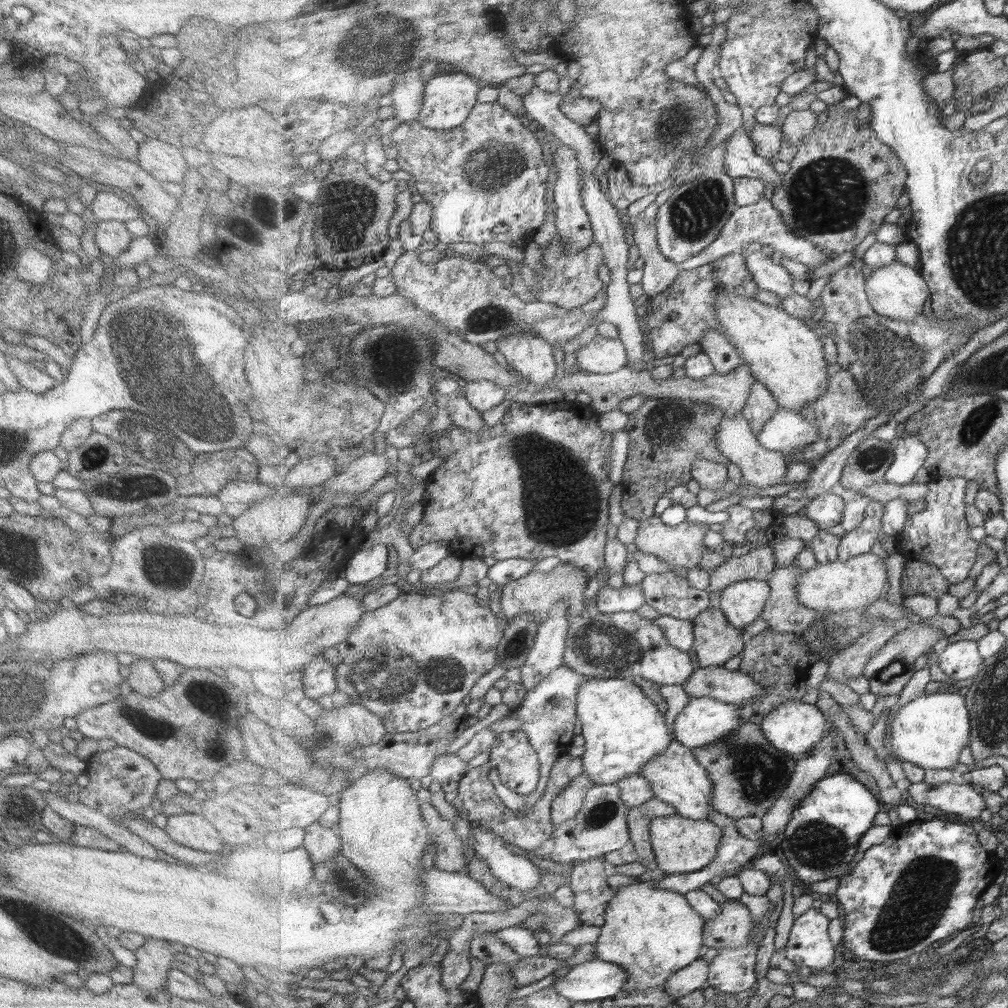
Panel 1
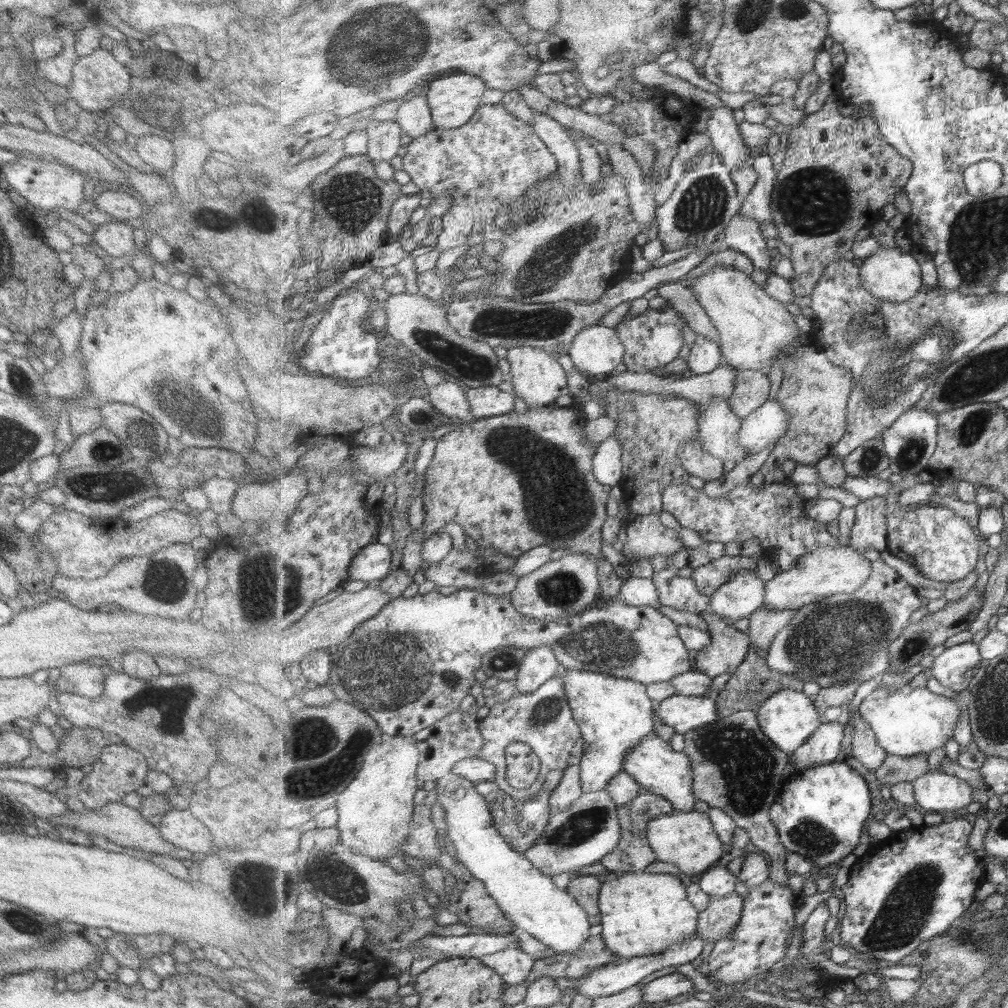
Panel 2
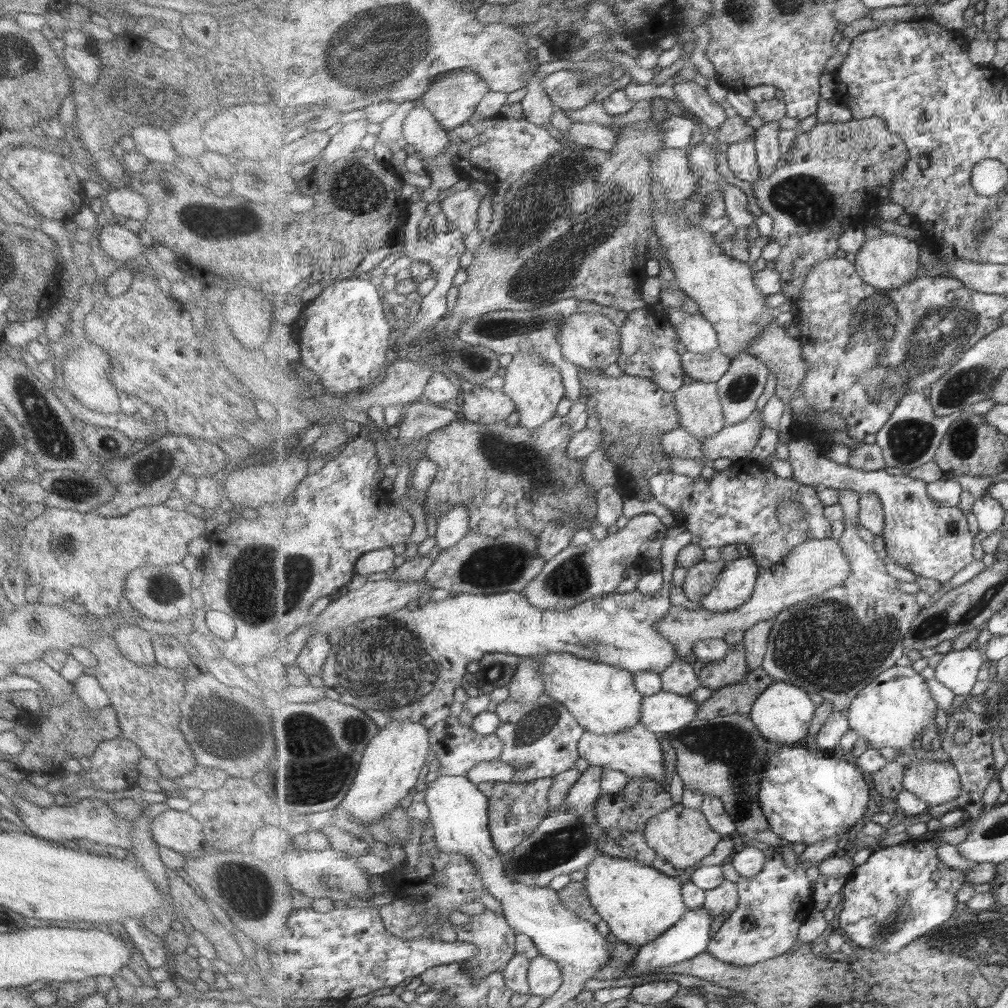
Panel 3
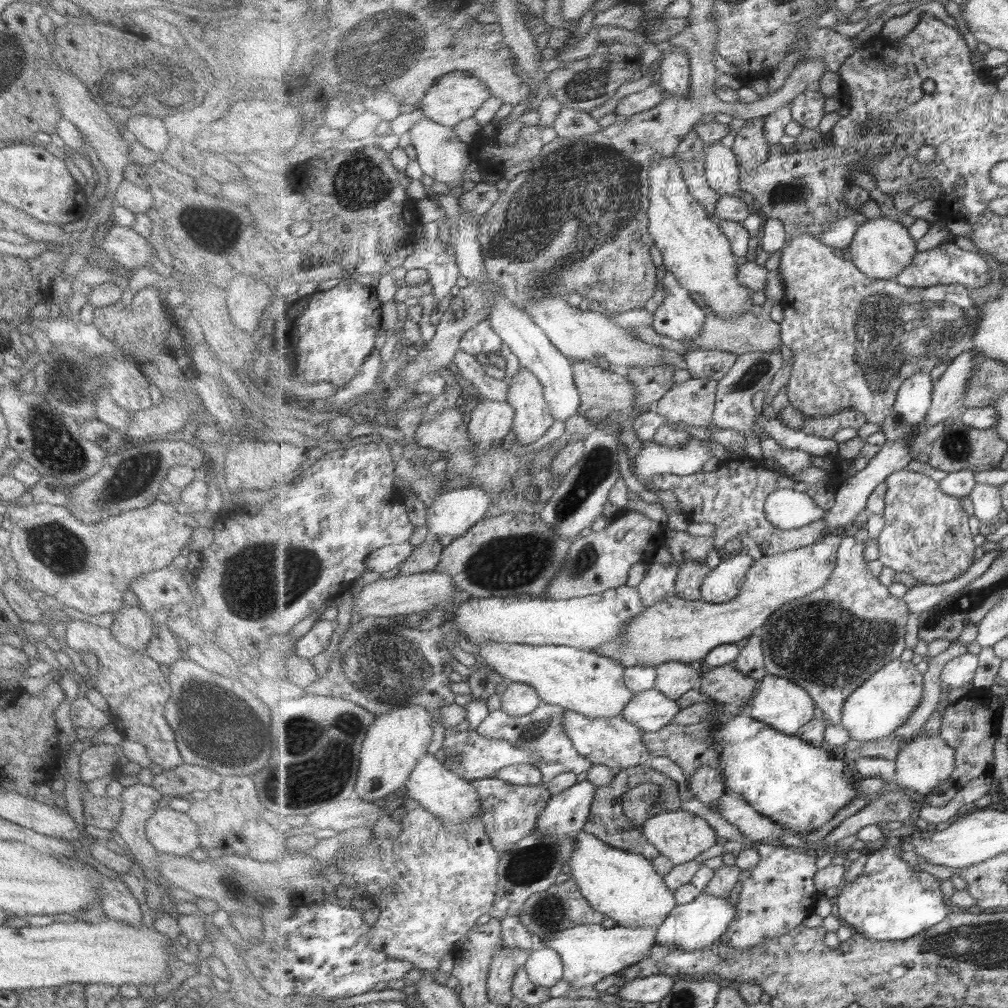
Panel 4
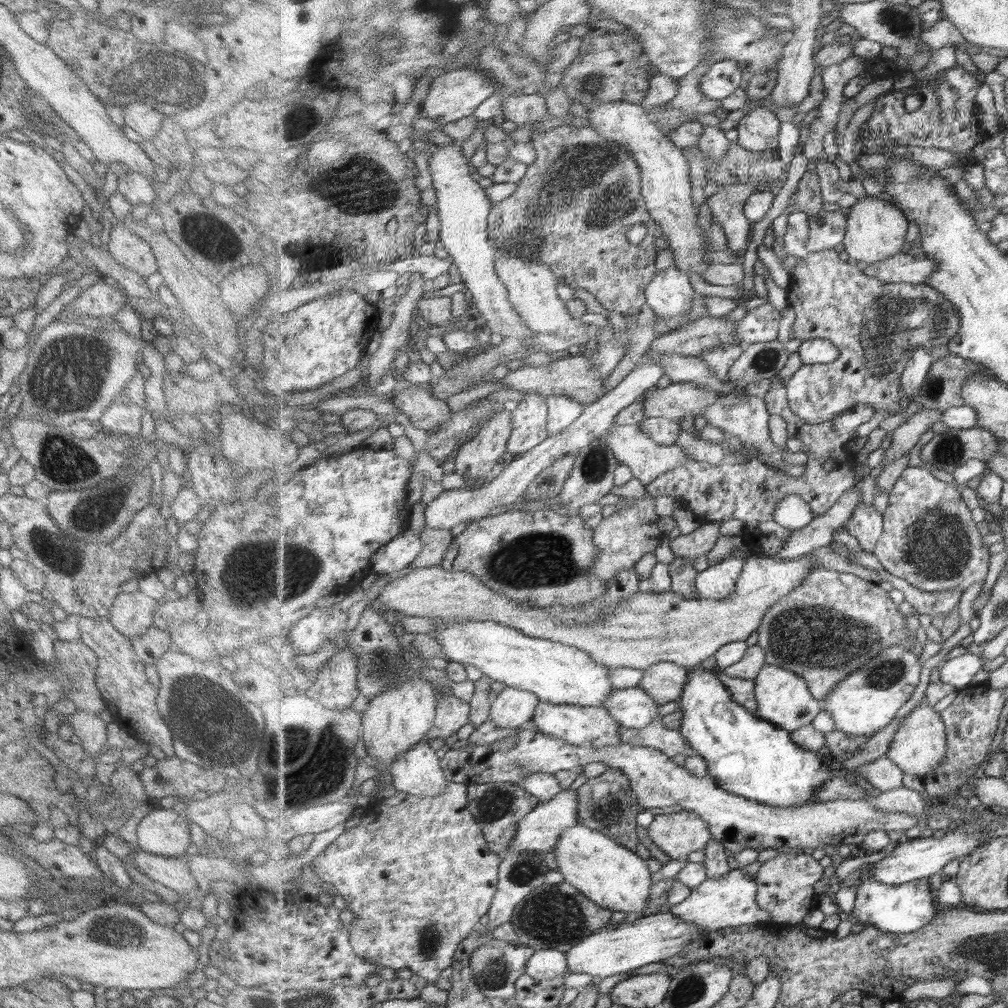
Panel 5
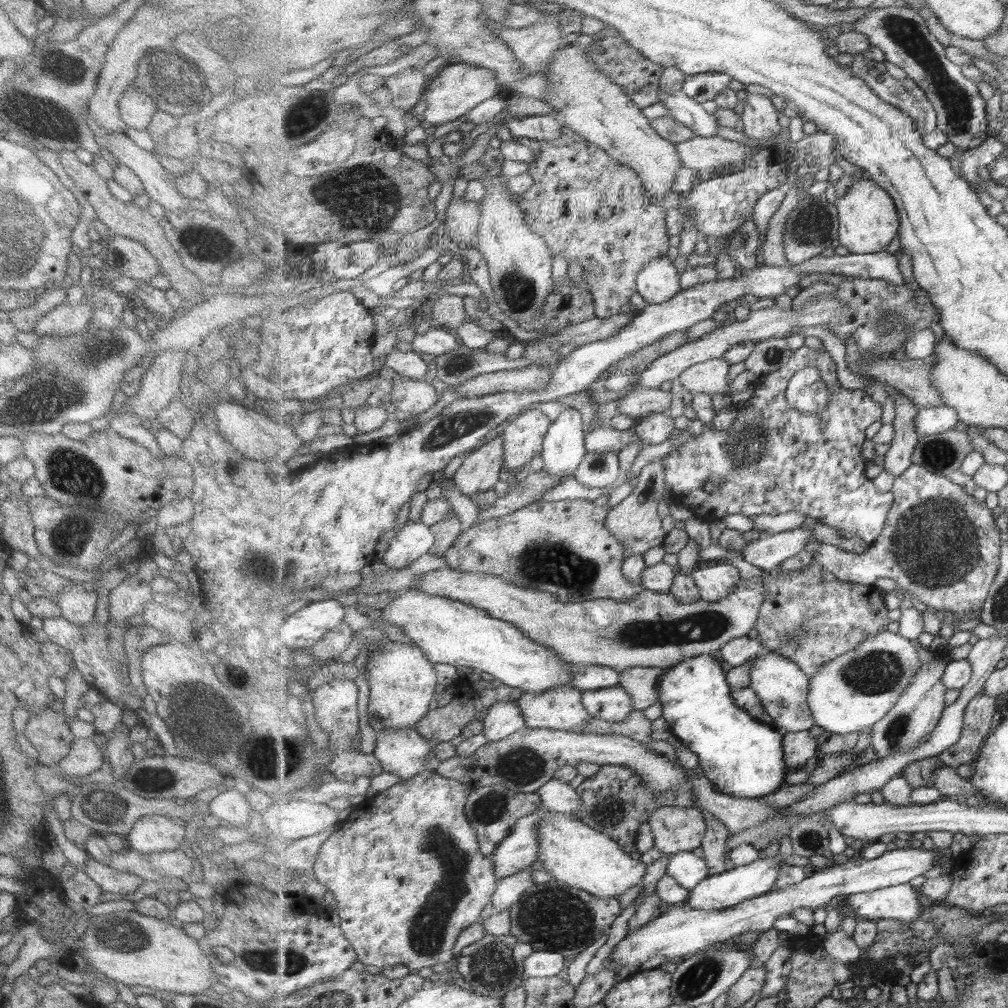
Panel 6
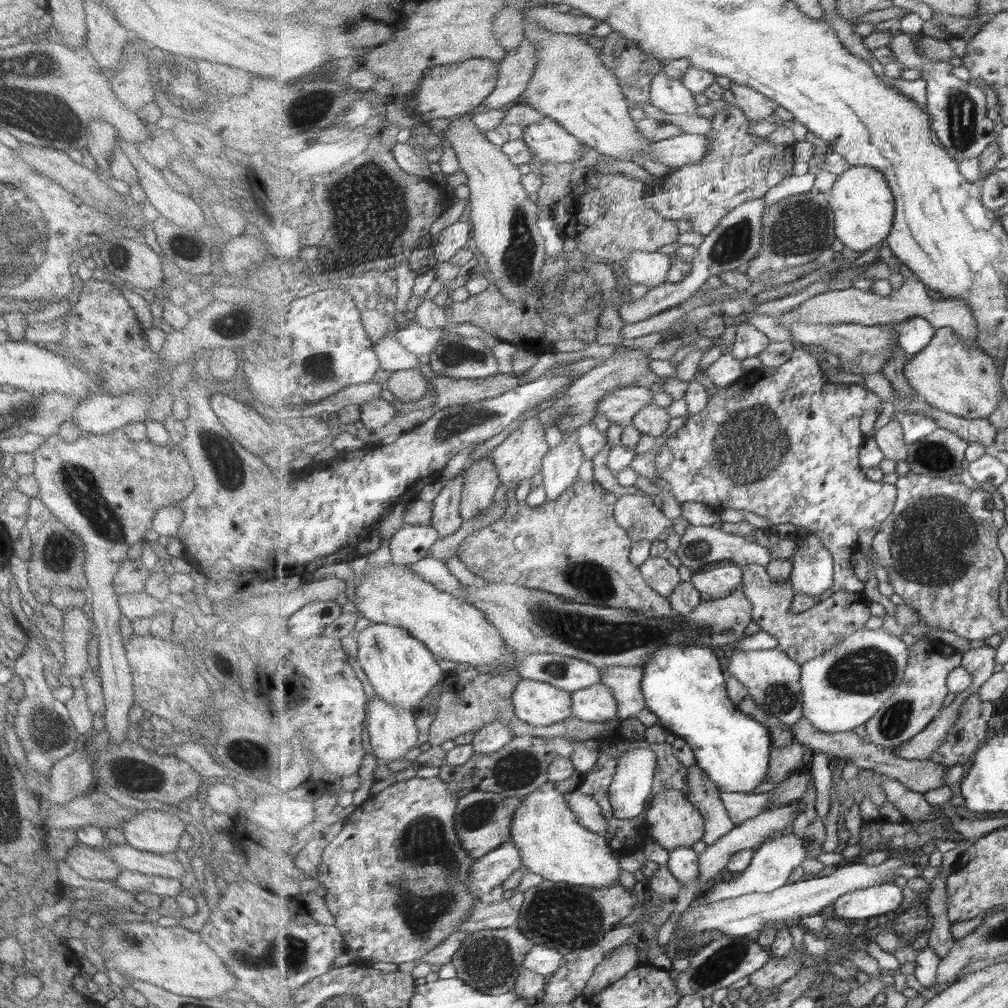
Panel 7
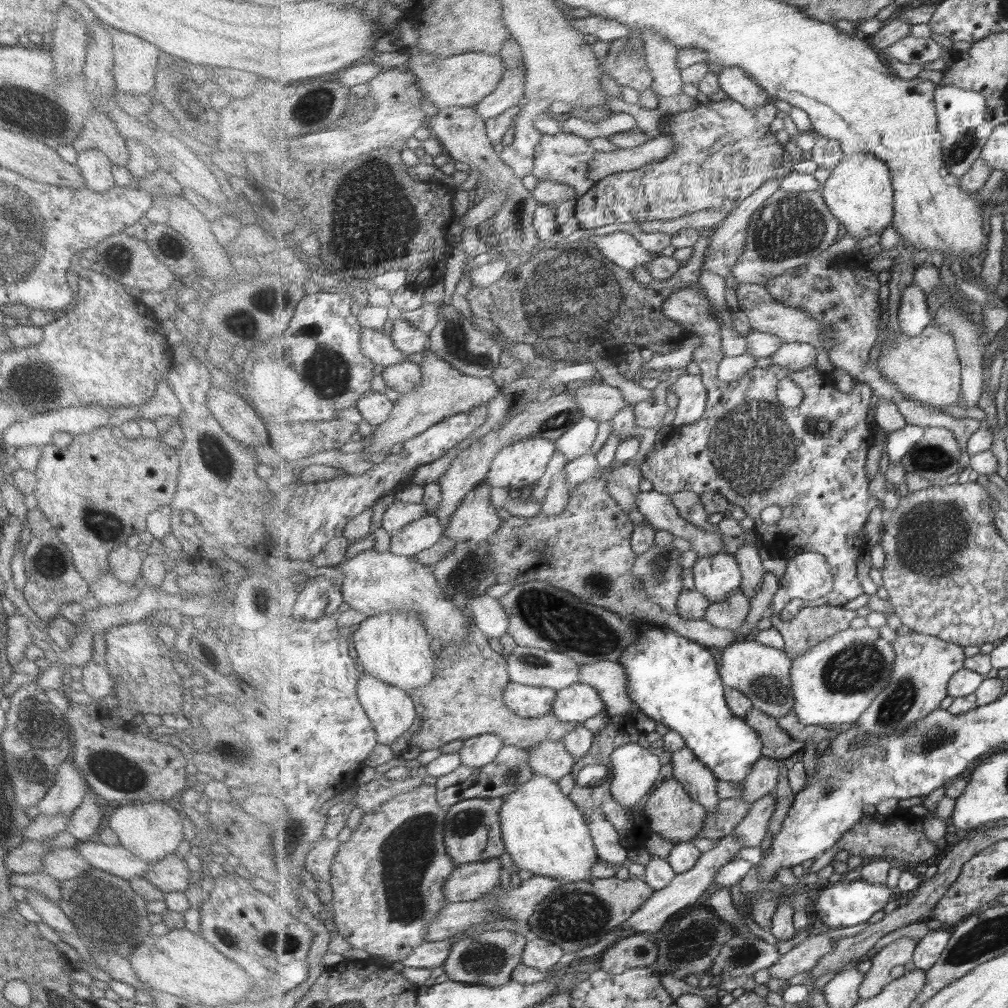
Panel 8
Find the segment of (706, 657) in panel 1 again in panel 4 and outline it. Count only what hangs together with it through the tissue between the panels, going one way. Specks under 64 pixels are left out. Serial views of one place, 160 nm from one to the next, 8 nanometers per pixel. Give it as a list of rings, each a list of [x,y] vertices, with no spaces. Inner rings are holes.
[[[733,662],[722,667],[713,667],[702,675],[700,690],[713,701],[740,708],[751,701],[757,686],[758,681],[741,673]]]

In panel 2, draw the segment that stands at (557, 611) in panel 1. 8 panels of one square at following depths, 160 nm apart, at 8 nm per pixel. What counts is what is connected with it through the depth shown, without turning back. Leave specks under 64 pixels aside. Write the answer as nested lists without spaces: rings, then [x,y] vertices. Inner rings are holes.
[[[541,645],[529,649],[515,679],[516,690],[518,693],[533,694],[545,682],[558,675],[561,669],[556,650],[552,646]]]

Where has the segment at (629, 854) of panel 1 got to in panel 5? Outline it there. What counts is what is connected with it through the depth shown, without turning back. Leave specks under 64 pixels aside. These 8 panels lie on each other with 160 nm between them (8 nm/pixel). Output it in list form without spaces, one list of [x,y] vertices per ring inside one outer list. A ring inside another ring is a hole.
[[[610,768],[597,778],[588,779],[577,789],[580,798],[579,825],[591,828],[613,837],[625,848],[632,849],[639,856],[649,859],[652,852],[640,841],[638,836],[637,813],[647,811],[638,801],[638,794],[633,790],[630,778],[622,769]]]

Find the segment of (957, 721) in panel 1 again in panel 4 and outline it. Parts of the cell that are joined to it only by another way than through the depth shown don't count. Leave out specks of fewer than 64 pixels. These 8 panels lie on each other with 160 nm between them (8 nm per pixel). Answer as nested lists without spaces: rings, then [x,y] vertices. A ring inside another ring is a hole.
[[[896,658],[867,679],[865,685],[861,685],[849,696],[844,706],[841,725],[849,732],[850,737],[865,742],[879,740],[893,735],[908,722],[923,700],[924,675],[921,673],[917,664]]]

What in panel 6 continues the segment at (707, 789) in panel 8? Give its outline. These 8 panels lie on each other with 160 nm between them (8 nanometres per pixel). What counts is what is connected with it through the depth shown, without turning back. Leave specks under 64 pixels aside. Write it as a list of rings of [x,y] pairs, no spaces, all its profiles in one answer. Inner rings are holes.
[[[710,812],[705,813],[705,822],[708,824],[708,832],[702,842],[704,859],[708,862],[711,875],[718,875],[727,870],[725,856],[730,852],[730,833],[727,826],[717,821]]]

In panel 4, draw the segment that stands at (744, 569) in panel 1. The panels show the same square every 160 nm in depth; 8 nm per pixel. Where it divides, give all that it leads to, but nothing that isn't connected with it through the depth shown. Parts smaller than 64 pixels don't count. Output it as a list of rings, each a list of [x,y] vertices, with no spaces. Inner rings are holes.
[[[685,560],[685,563],[680,564],[674,594],[686,600],[702,600],[701,585],[709,573],[711,573],[711,568],[707,564],[698,560]]]

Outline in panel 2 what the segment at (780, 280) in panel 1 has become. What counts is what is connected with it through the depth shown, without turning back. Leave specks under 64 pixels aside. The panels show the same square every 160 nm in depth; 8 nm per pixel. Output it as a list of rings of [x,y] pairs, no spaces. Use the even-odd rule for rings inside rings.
[[[739,212],[733,217],[733,221],[729,223],[729,226],[723,232],[725,234],[723,242],[725,242],[728,248],[746,254],[753,261],[754,268],[763,270],[768,276],[769,274],[774,273],[774,271],[772,272],[769,270],[771,264],[773,264],[773,257],[769,248],[767,248],[767,239],[761,234],[760,226],[761,224],[757,219],[743,217],[741,212]]]

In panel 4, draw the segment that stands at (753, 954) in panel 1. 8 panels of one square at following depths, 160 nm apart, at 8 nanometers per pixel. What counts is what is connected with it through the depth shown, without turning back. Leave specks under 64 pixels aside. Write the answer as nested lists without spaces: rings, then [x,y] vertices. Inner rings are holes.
[[[774,842],[758,843],[755,848],[760,854],[760,863],[741,873],[736,915],[722,936],[728,946],[738,950],[753,948],[770,938],[789,934],[815,912],[815,904],[821,897],[814,881],[819,870],[815,866],[817,857],[814,853]]]

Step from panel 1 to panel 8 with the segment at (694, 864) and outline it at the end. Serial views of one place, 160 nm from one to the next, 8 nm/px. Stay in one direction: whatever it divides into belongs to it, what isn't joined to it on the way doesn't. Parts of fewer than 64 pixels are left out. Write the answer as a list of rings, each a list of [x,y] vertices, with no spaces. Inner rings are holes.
[[[674,777],[659,785],[646,800],[644,816],[650,828],[675,843],[692,842],[703,831],[708,810],[692,799],[688,789]]]

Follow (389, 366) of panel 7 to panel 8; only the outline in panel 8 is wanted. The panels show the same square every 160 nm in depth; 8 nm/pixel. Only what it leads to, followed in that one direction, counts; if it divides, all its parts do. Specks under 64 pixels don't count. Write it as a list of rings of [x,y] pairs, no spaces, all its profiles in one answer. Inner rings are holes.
[[[369,327],[362,329],[361,350],[375,364],[380,364],[384,368],[401,364],[407,360],[408,356],[395,346],[391,334],[387,335],[383,330]]]

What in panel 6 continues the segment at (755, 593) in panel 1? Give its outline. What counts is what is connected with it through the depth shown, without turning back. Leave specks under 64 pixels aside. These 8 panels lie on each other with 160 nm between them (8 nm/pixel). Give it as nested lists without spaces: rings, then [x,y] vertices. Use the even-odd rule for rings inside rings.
[[[724,561],[707,568],[699,568],[691,574],[700,589],[702,600],[720,602],[736,591],[742,580],[740,569]]]

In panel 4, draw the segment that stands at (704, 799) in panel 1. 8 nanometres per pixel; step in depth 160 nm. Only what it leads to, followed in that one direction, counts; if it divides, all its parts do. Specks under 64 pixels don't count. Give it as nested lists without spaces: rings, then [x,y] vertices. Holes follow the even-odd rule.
[[[568,710],[562,718],[562,723],[575,748],[593,765],[604,764],[619,772],[631,766],[648,765],[653,757],[644,739],[645,730],[627,720],[623,715],[613,718],[589,718],[584,714]]]

